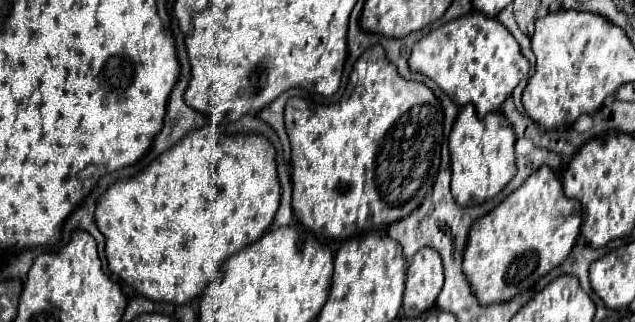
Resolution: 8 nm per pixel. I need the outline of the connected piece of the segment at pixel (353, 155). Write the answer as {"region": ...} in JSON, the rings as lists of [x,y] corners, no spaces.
{"region":[[[378,45],[368,47],[360,55],[338,103],[322,105],[290,97],[284,121],[292,145],[292,209],[298,221],[320,239],[346,239],[356,233],[388,227],[410,215],[432,191],[444,139],[440,101],[424,83],[402,79]]]}

